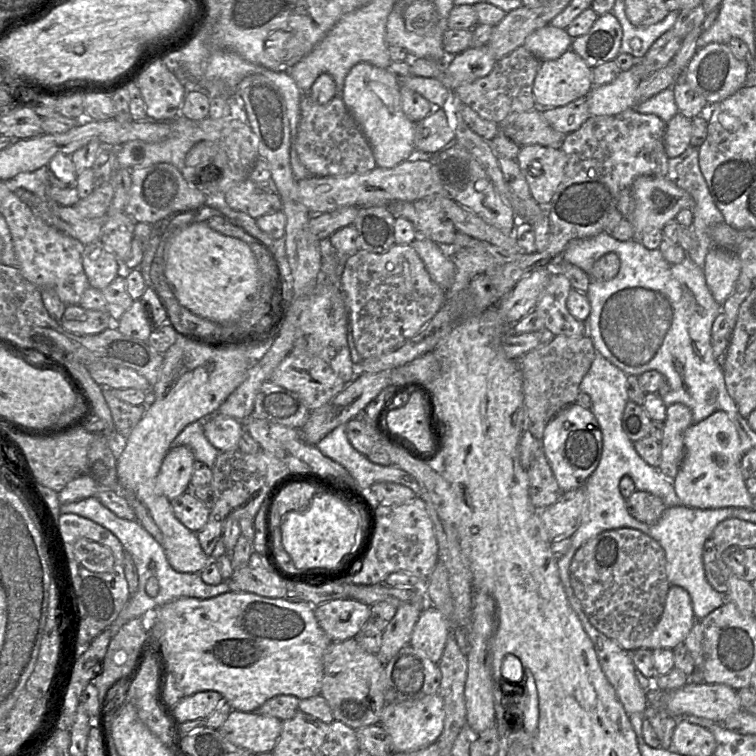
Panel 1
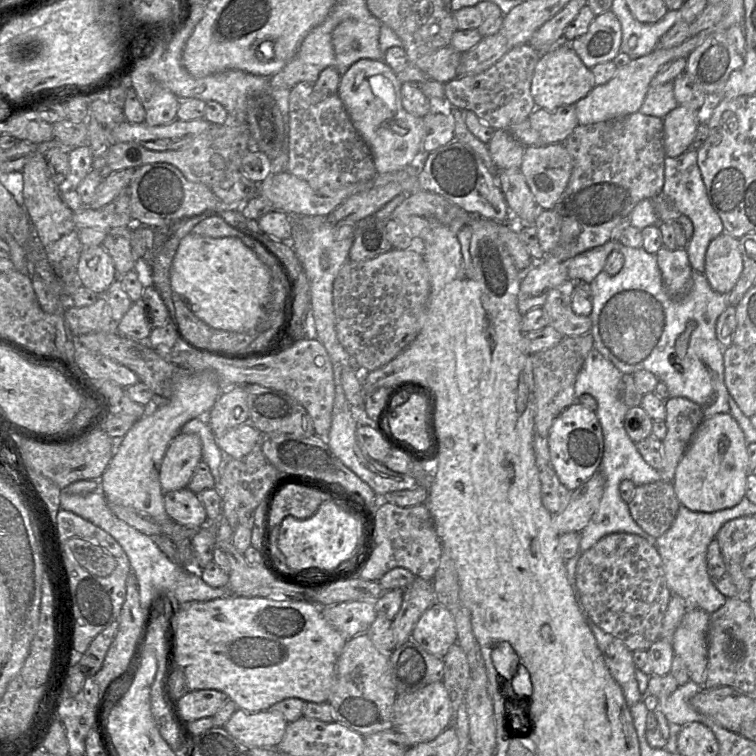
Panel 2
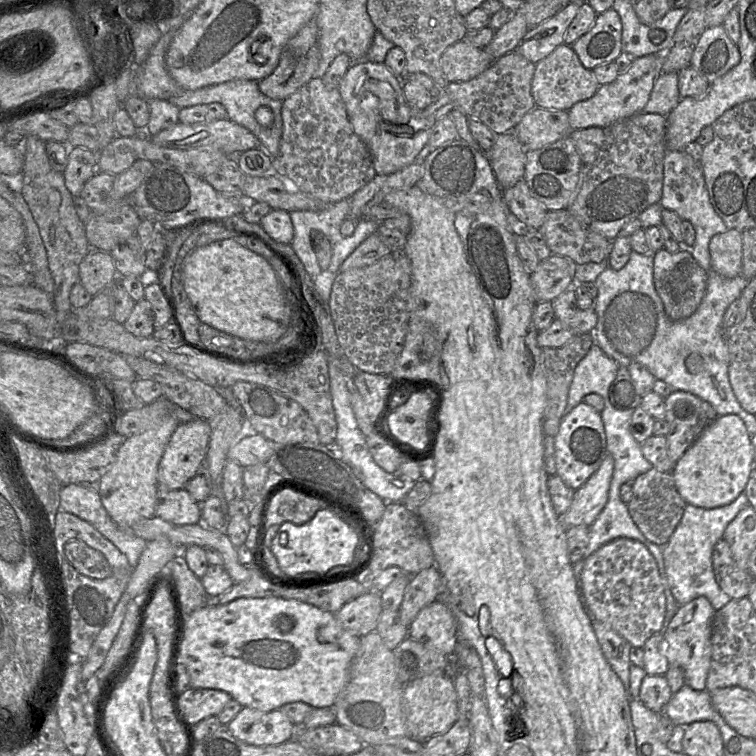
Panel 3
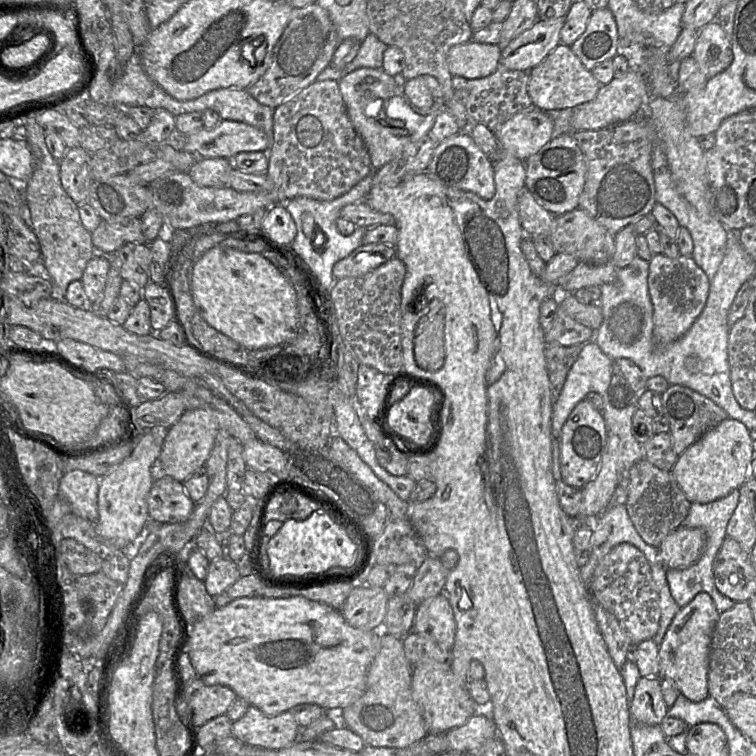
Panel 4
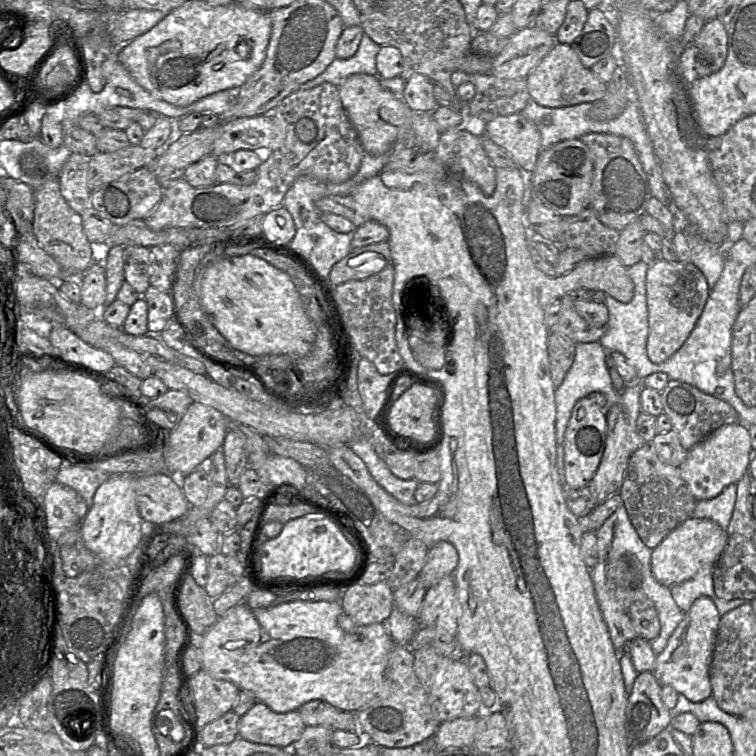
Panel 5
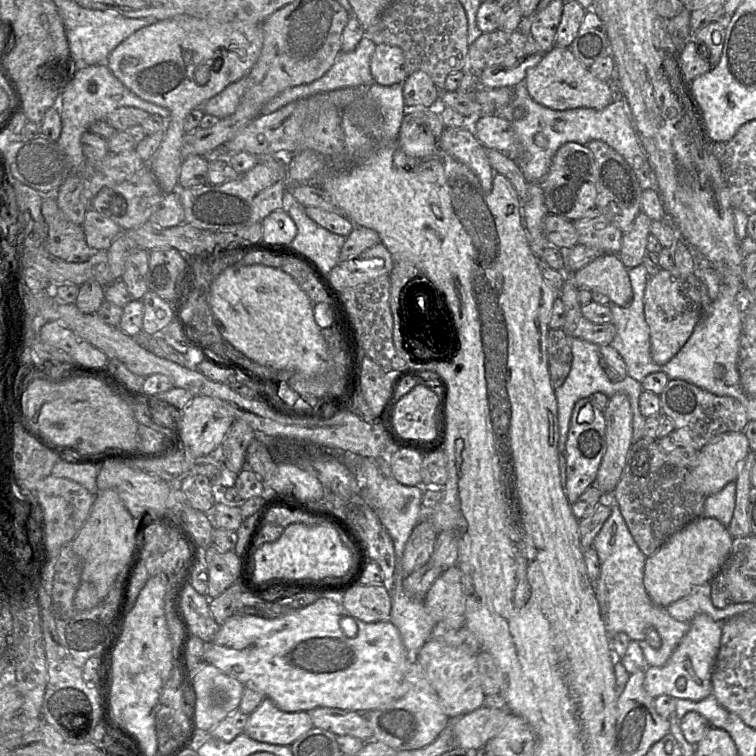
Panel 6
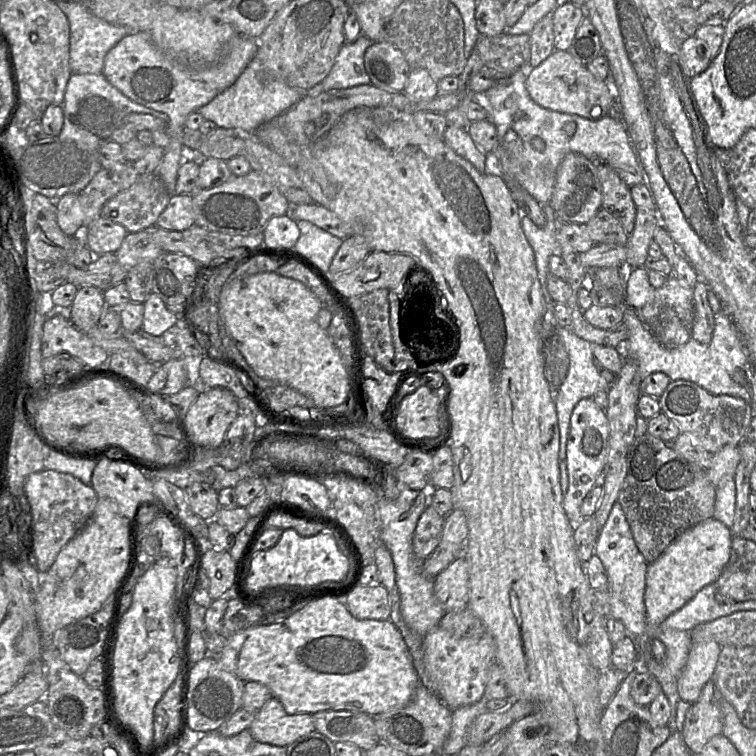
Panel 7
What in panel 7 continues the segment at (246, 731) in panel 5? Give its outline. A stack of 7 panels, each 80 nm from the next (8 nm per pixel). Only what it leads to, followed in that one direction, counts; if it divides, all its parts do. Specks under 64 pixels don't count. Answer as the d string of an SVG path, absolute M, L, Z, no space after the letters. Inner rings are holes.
M274 696L255 713L249 731L259 742L287 747L298 738L315 730L311 714L288 714Z

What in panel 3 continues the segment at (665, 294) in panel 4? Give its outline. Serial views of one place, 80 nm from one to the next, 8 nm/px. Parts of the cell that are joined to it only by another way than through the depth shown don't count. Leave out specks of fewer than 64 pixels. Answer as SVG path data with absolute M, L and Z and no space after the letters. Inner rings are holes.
M683 247L677 253L662 248L652 254L653 281L661 298L665 313L672 320L681 320L691 316L700 305L707 288L707 272L693 258L690 249Z

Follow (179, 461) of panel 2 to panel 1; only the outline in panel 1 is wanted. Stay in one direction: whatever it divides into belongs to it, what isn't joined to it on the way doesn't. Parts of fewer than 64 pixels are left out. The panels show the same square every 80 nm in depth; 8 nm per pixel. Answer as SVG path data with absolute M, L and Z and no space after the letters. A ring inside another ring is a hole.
M187 446L171 447L157 475L155 492L171 501L188 491L194 462L193 452Z

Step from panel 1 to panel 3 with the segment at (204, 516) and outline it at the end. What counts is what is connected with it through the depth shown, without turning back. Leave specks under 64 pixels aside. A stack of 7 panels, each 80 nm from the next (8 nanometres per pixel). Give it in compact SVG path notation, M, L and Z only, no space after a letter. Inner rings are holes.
M160 483L155 515L174 525L202 523L201 504L185 488L172 490L162 487Z

